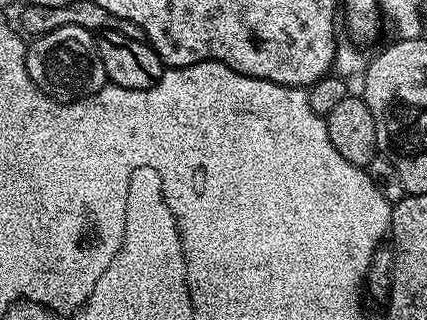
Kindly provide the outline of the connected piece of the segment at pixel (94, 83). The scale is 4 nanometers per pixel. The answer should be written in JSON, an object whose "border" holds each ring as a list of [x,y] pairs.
{"border":[[[66,26],[57,28],[57,32],[42,34],[34,39],[27,47],[27,75],[49,97],[56,98],[59,102],[76,102],[79,98],[88,98],[96,94],[101,87],[108,85],[105,64],[101,64],[101,56],[95,47],[95,34],[80,26]]]}

